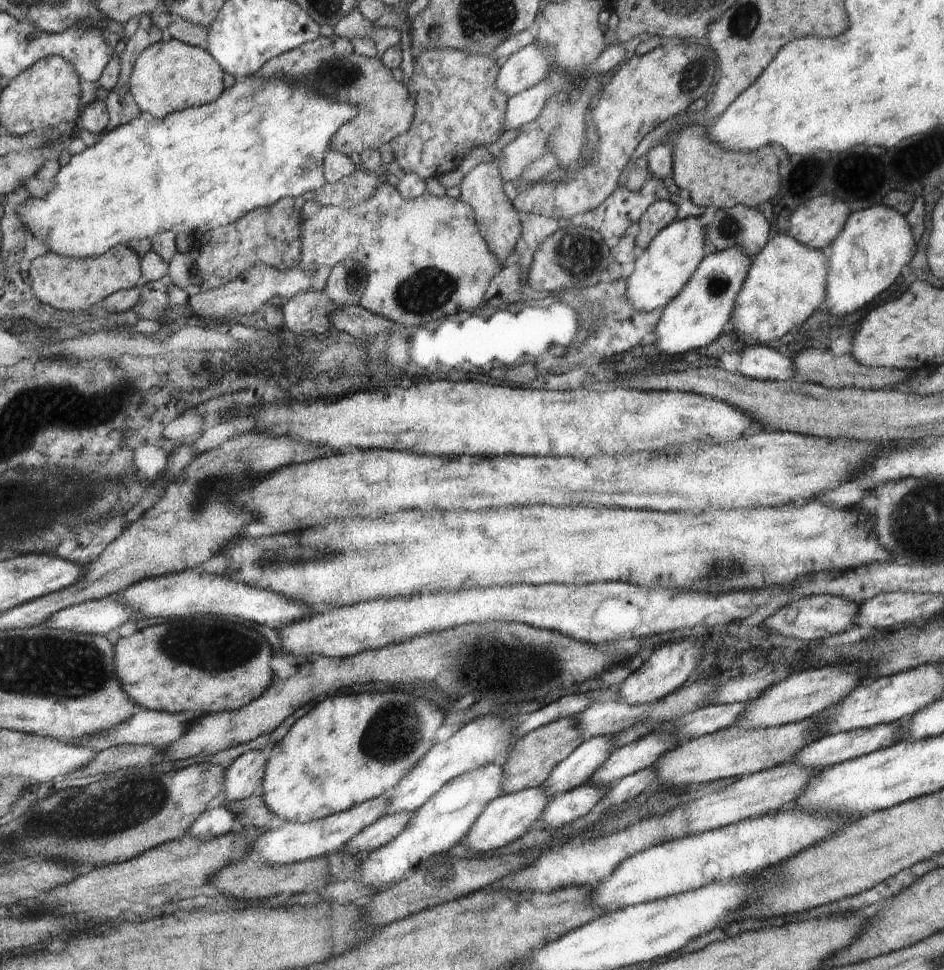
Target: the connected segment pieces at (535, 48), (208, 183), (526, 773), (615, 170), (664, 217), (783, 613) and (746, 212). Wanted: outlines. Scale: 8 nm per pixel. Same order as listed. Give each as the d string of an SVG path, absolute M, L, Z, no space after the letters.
M534 41L501 61L496 86L509 98L523 93L530 87L536 86L549 74L552 59L551 49L540 47Z
M258 75L244 79L237 78L235 84L224 91L220 98L213 103L199 107L188 107L161 119L149 118L144 115L137 116L125 125L116 127L111 131L108 130L94 146L86 147L81 153L72 155L68 164L57 172L55 185L50 189L49 194L42 198L32 196L19 208L22 220L26 223L30 233L36 235L36 238L44 239L47 234L47 250L51 253L73 259L83 259L102 256L112 246L116 246L120 242L151 240L162 230L172 231L177 235L194 235L194 232L204 234L212 229L235 223L251 210L272 207L284 197L295 199L301 194L309 195L326 184L326 177L323 175L323 160L326 158L331 140L343 124L355 118L358 109L355 105L349 105L347 102L332 101L331 98L321 97L319 93L318 96L314 96L312 92L308 92L304 88L292 88L284 80L286 79L283 77L282 80L280 77L266 79Z
M561 718L522 735L511 755L502 765L507 773L503 792L513 793L544 785L554 768L562 763L567 756L570 756L583 741L582 729L577 727L574 718Z
M663 41L655 49L645 55L640 54L628 59L613 71L610 82L603 86L601 97L597 104L593 104L590 123L594 123L600 136L599 144L594 150L592 161L581 170L567 174L567 178L559 182L544 182L530 184L530 188L522 194L518 194L513 200L515 207L520 212L536 213L547 217L568 220L574 215L582 215L604 202L619 186L620 180L624 178L626 164L636 150L638 143L659 124L682 113L686 106L704 97L704 92L717 82L716 70L718 70L717 52L708 43L700 41Z
M659 200L648 206L640 217L640 232L635 242L640 252L650 246L660 231L678 219L677 212L677 206L669 200Z
M810 595L800 600L790 601L772 616L769 616L763 624L766 629L786 636L786 638L798 638L806 642L822 642L824 636L834 636L844 632L846 626L855 624L858 618L859 605L846 600L844 597L833 597L832 595Z
M744 205L729 209L712 210L705 207L706 214L699 219L707 229L707 240L718 251L739 246L750 256L763 250L768 242L768 222L764 214Z

